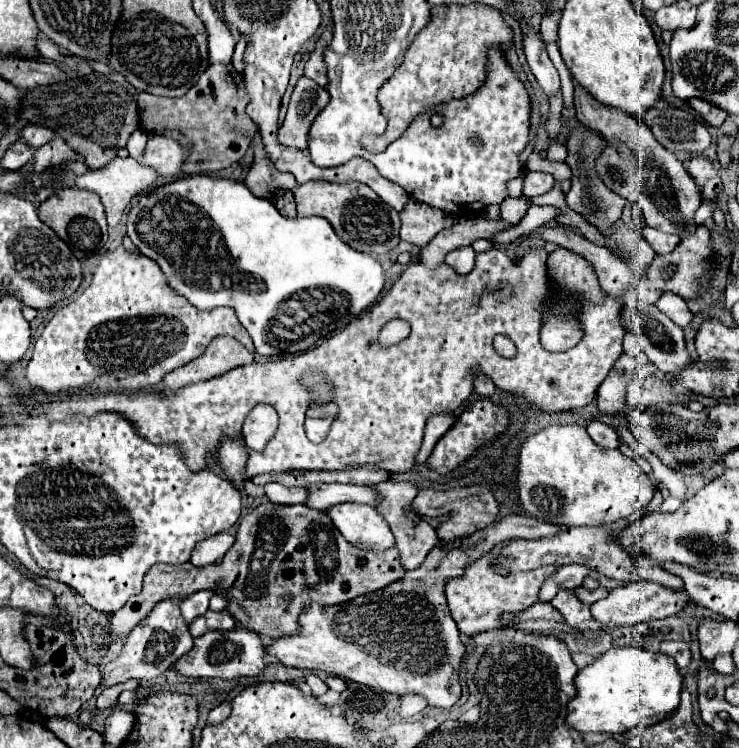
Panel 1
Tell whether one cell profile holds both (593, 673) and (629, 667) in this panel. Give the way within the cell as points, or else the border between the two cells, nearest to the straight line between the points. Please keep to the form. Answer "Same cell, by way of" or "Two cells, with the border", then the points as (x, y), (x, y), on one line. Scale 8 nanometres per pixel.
Same cell, by way of (611, 674)

